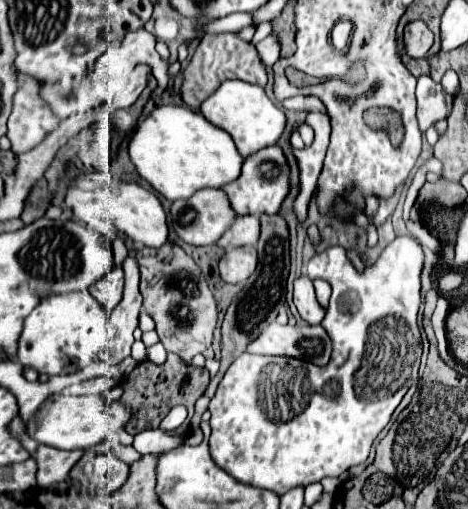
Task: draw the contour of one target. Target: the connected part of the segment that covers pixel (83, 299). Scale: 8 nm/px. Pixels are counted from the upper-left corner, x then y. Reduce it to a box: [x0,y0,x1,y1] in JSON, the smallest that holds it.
[18,292,116,376]

